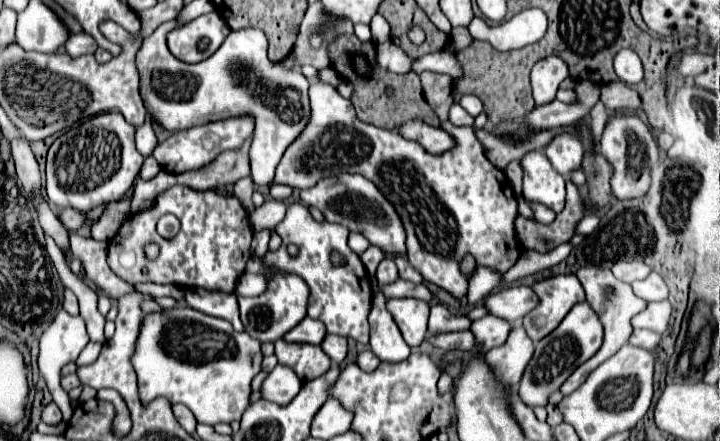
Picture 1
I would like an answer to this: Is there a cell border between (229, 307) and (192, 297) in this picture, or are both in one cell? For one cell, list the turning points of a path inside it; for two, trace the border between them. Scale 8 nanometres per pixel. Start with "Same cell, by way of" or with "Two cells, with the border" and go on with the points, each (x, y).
Same cell, by way of (215, 311)

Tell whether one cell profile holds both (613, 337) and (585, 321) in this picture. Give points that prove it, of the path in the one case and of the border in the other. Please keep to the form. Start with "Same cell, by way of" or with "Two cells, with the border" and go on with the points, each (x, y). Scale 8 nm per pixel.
Two cells, with the border (560, 391), (564, 382), (574, 373), (574, 370), (594, 356), (603, 344), (602, 323), (586, 301)

